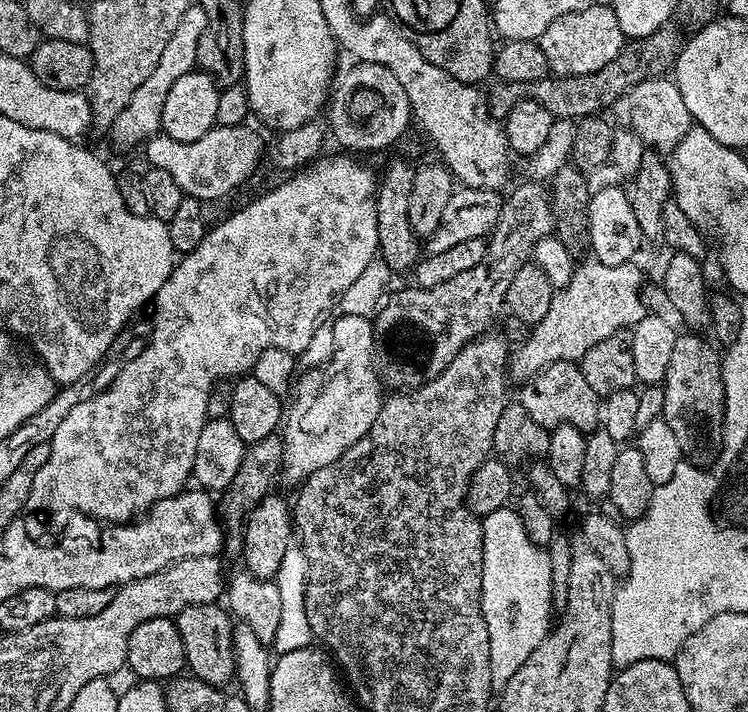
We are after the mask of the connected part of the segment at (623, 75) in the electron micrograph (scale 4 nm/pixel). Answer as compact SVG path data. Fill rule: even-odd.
M675 23L664 24L656 33L640 39L629 39L624 49L614 58L614 62L606 62L602 70L594 74L581 76L543 76L541 80L530 82L496 82L492 89L487 89L486 103L493 116L503 118L508 115L518 102L533 100L538 106L546 106L553 118L558 120L581 120L583 116L598 116L607 113L616 100L626 90L638 86L643 80L655 80L663 77L664 72L673 67L680 56L682 35L675 28Z

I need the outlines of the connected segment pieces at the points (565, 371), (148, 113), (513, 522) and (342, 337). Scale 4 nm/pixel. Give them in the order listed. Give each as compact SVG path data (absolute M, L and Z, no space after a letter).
M559 360L547 364L541 372L523 381L524 388L518 396L519 404L543 428L549 430L557 428L560 424L574 426L585 434L591 433L602 420L602 400L586 382L582 375L579 363L571 360Z
M196 3L182 14L182 22L178 22L178 27L174 29L174 34L170 34L170 42L166 42L166 50L162 50L162 58L158 58L158 66L154 66L154 71L138 90L126 102L126 110L118 114L118 118L112 123L110 135L120 144L134 144L145 141L149 136L155 136L160 132L162 122L162 105L166 102L166 94L170 94L170 86L182 78L182 74L193 71L197 67L196 55L198 54L198 38L202 38L202 30L206 30L206 10Z
M505 506L482 520L482 614L490 634L492 683L507 684L534 650L548 636L554 624L551 596L550 558L541 545L530 542L515 507Z
M358 314L337 316L337 320L331 321L334 330L334 354L320 367L307 369L295 381L296 397L292 400L292 409L289 412L287 409L286 419L282 424L282 472L285 477L288 475L290 479L296 480L295 482L303 482L307 476L314 474L314 470L322 470L322 466L330 466L330 462L342 458L342 454L350 450L350 446L354 446L354 442L358 442L358 438L362 438L366 430L370 430L370 426L374 426L374 418L378 418L380 407L386 399L385 393L380 393L382 384L376 367L376 330L373 321Z

